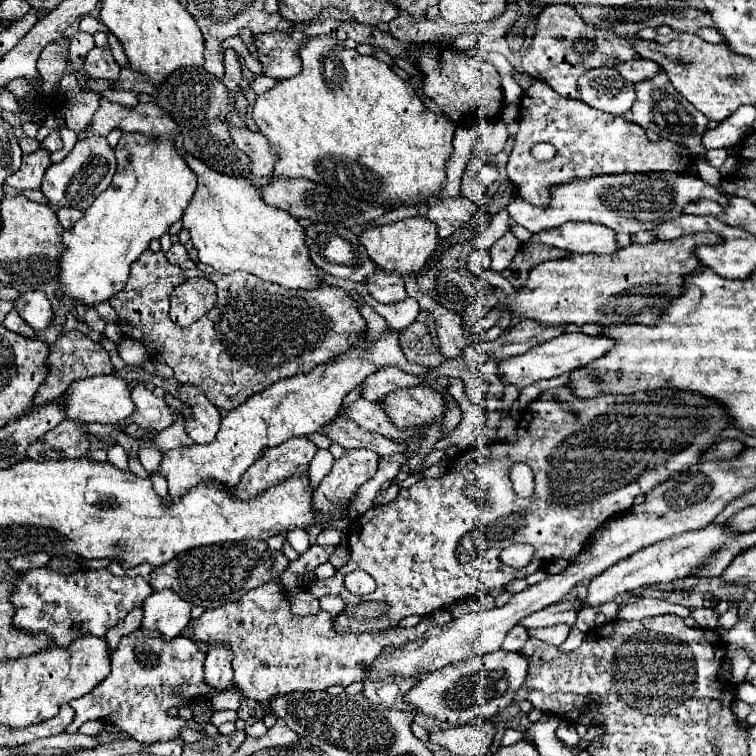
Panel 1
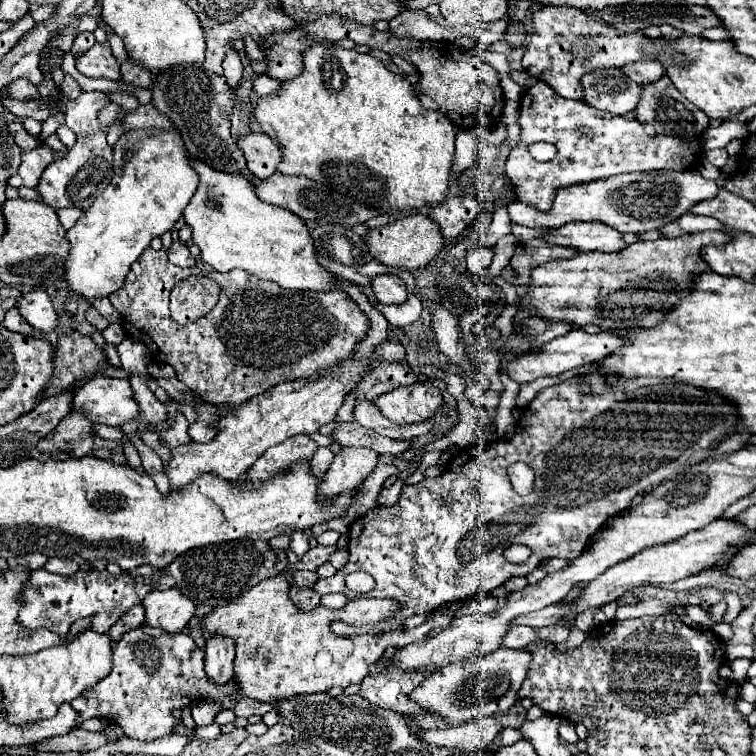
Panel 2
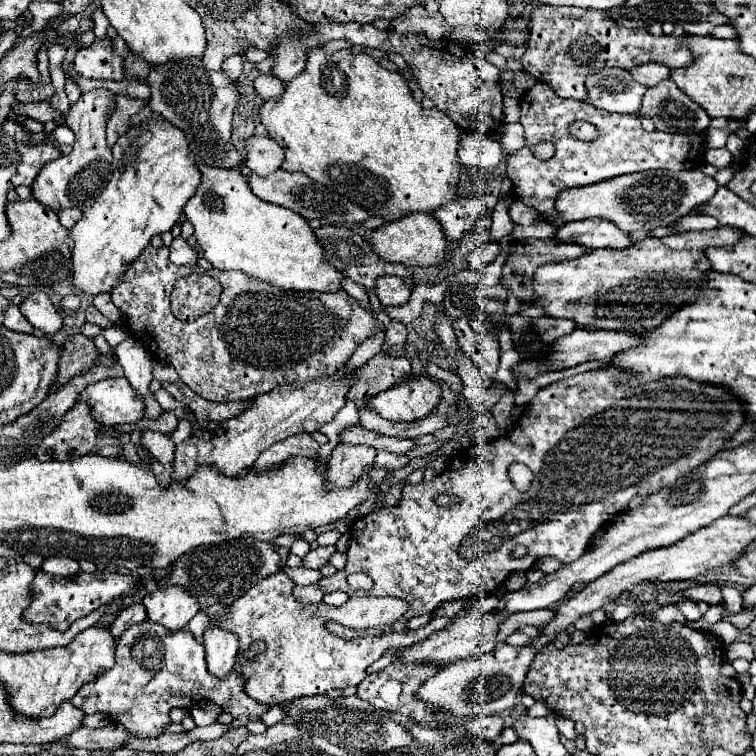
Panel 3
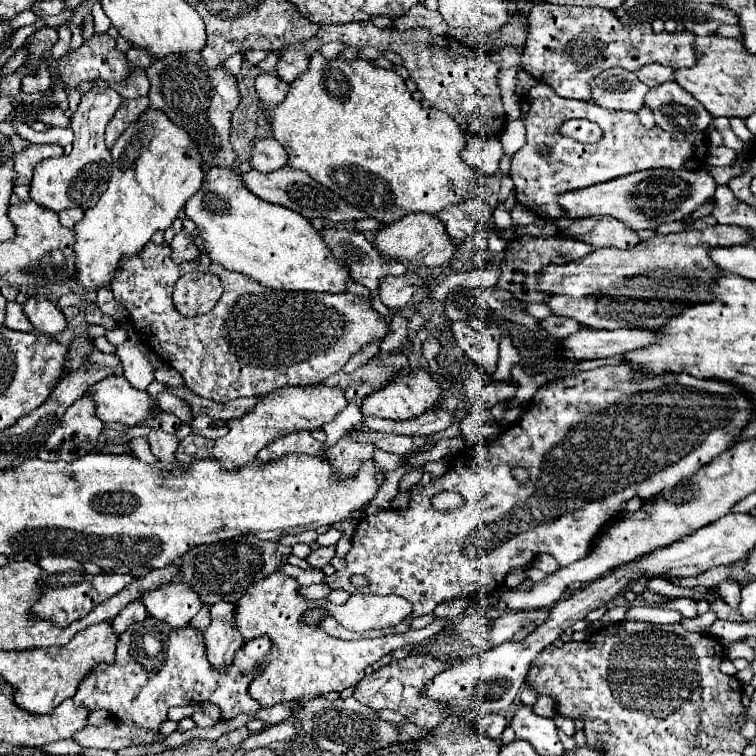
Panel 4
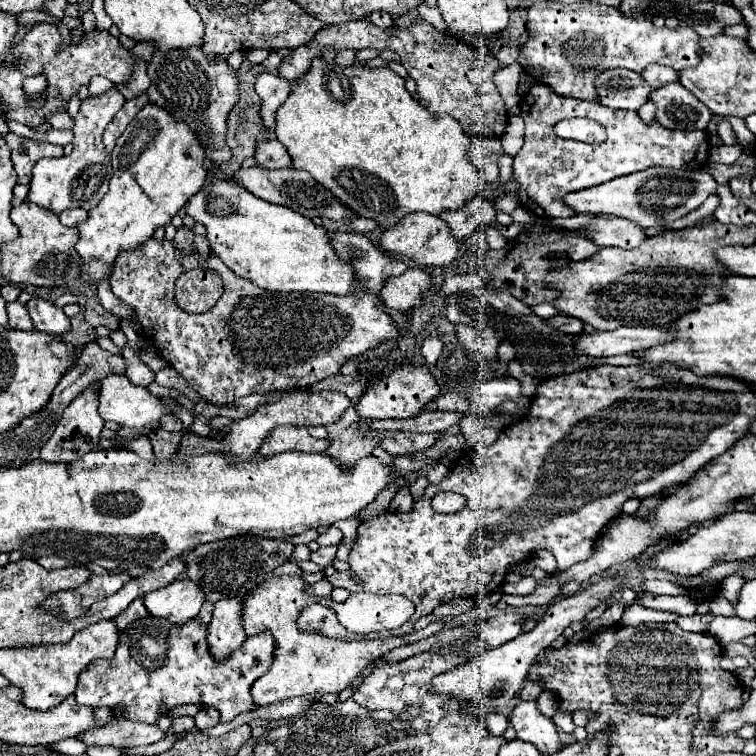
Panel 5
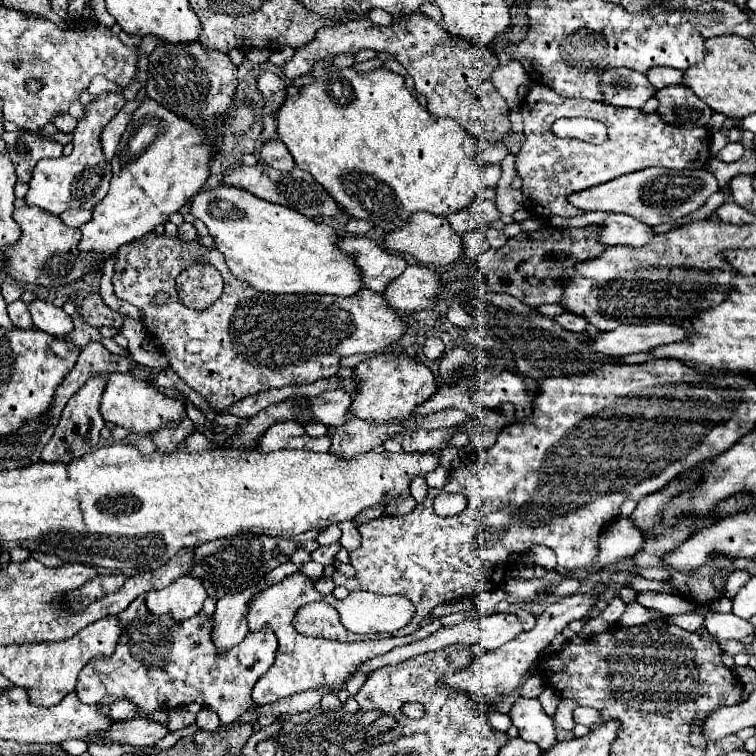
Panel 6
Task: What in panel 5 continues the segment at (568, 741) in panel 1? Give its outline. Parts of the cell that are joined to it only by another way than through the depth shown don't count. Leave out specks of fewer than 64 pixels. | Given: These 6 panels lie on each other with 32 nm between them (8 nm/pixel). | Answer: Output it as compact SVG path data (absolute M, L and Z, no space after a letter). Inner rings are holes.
M558 708L556 714L552 716L552 720L554 720L554 724L556 724L560 730L564 730L564 732L574 732L574 722L572 722L570 710Z

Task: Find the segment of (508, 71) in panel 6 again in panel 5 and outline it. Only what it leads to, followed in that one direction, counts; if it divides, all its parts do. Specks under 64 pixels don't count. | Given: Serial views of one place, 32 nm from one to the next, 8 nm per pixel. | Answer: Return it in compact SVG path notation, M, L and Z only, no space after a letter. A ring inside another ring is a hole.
M510 64L494 72L494 84L502 94L510 114L520 114L520 96L516 90L518 90L518 84L522 82L522 74L524 70L520 64Z

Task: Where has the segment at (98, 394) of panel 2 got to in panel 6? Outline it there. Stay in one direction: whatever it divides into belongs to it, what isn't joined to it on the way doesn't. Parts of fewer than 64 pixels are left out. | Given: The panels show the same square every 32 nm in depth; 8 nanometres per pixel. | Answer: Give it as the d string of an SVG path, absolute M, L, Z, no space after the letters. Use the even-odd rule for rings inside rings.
M132 372L108 376L108 384L100 402L100 412L106 422L122 426L134 434L152 434L168 428L170 424L182 422L186 408L180 398L164 394L152 380L136 380Z

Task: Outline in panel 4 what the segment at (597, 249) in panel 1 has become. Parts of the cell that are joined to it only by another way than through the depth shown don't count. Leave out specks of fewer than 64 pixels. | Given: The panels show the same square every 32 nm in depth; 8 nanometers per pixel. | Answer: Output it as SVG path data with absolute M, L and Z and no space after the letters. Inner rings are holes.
M600 216L600 218L586 218L578 224L572 224L570 228L562 230L564 236L574 236L580 238L588 244L592 244L594 248L606 248L606 246L614 246L614 248L634 248L636 244L640 244L640 236L638 230L630 228L628 224L624 224L622 220L616 220L612 216Z

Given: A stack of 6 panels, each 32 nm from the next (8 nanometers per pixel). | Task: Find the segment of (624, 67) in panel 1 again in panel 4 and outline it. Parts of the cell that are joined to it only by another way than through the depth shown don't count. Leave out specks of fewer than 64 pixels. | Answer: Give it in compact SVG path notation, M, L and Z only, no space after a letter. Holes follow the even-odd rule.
M648 64L648 66L640 68L640 70L636 72L636 76L638 76L644 84L648 84L650 88L656 88L656 86L660 86L660 84L664 84L664 82L674 80L674 70L672 70L672 68L664 68L664 66L660 66L660 64Z

